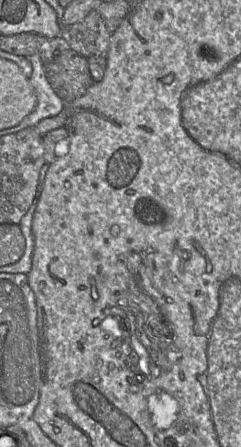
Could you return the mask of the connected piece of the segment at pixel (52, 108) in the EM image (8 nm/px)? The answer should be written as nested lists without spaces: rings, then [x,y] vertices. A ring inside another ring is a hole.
[[[39,53],[33,54],[28,59],[32,64],[29,80],[37,96],[37,104],[19,124],[19,131],[35,127],[42,119],[56,116],[65,108],[65,103],[54,92],[45,76],[44,64]]]

